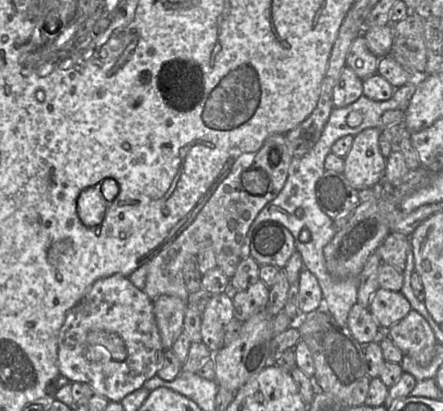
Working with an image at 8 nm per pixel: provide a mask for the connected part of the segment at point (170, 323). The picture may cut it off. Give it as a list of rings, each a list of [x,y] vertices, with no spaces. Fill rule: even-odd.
[[[161,296],[153,301],[157,327],[165,349],[181,336],[187,302],[175,296]]]

